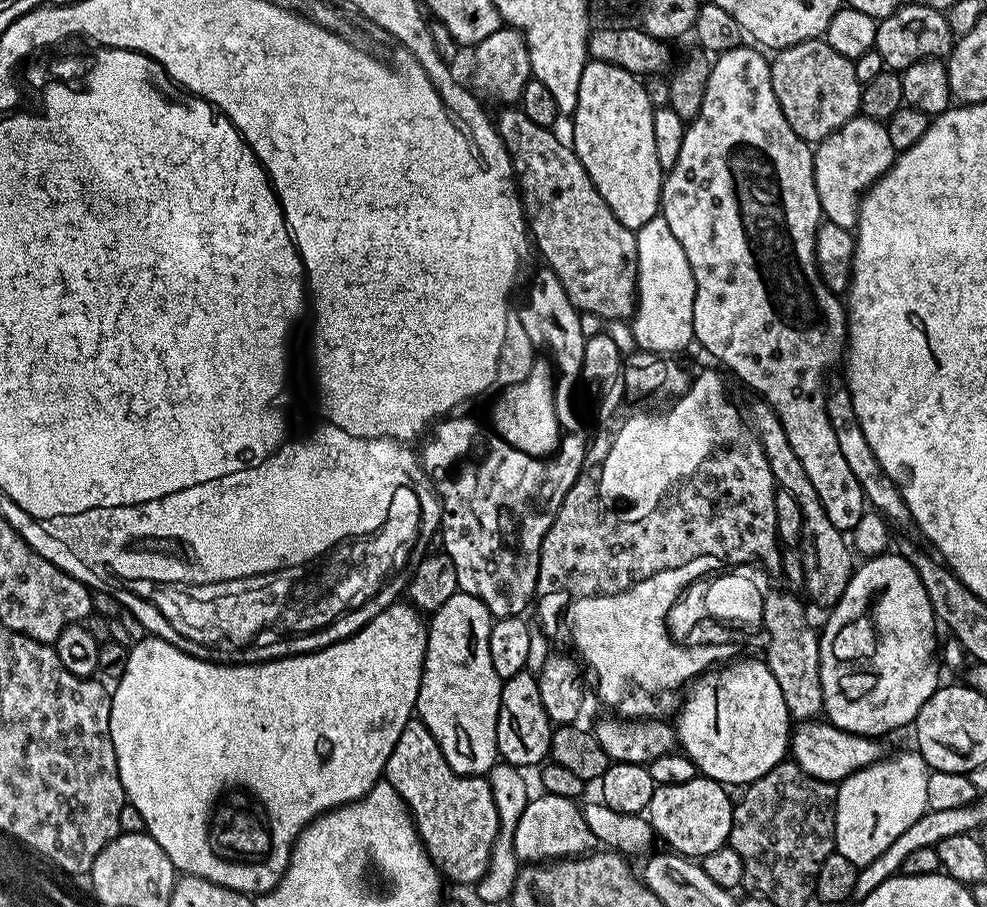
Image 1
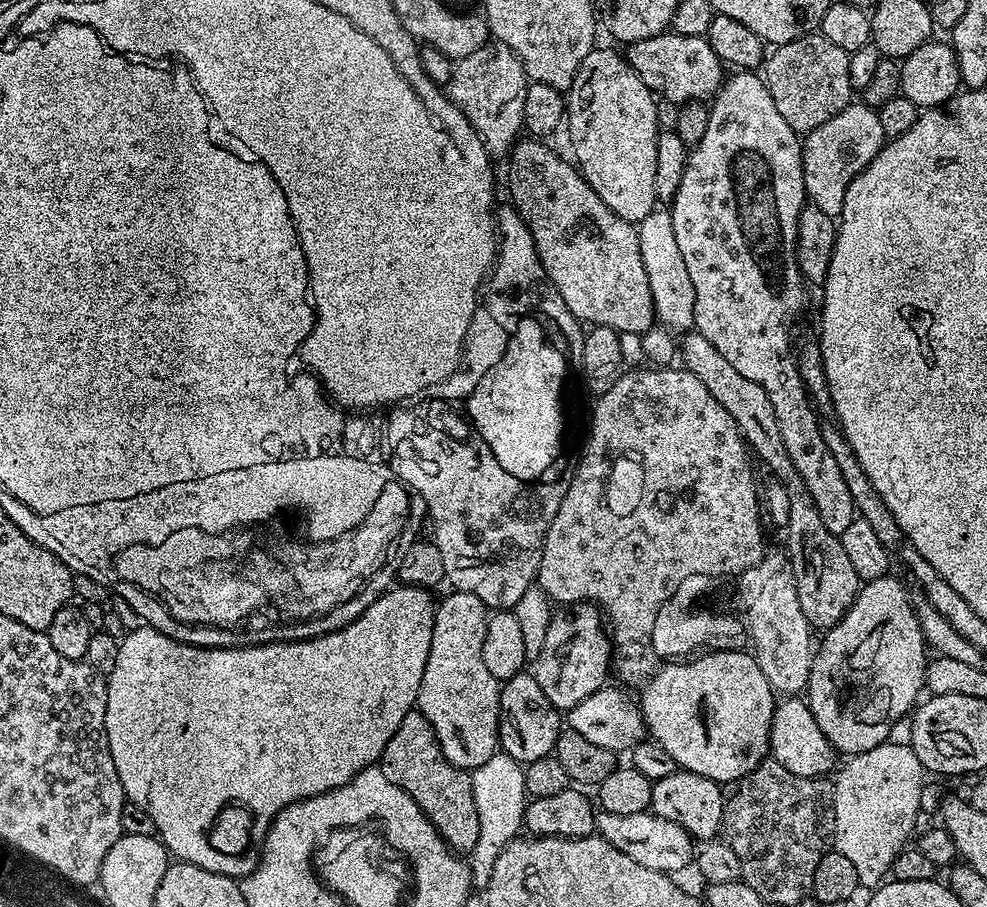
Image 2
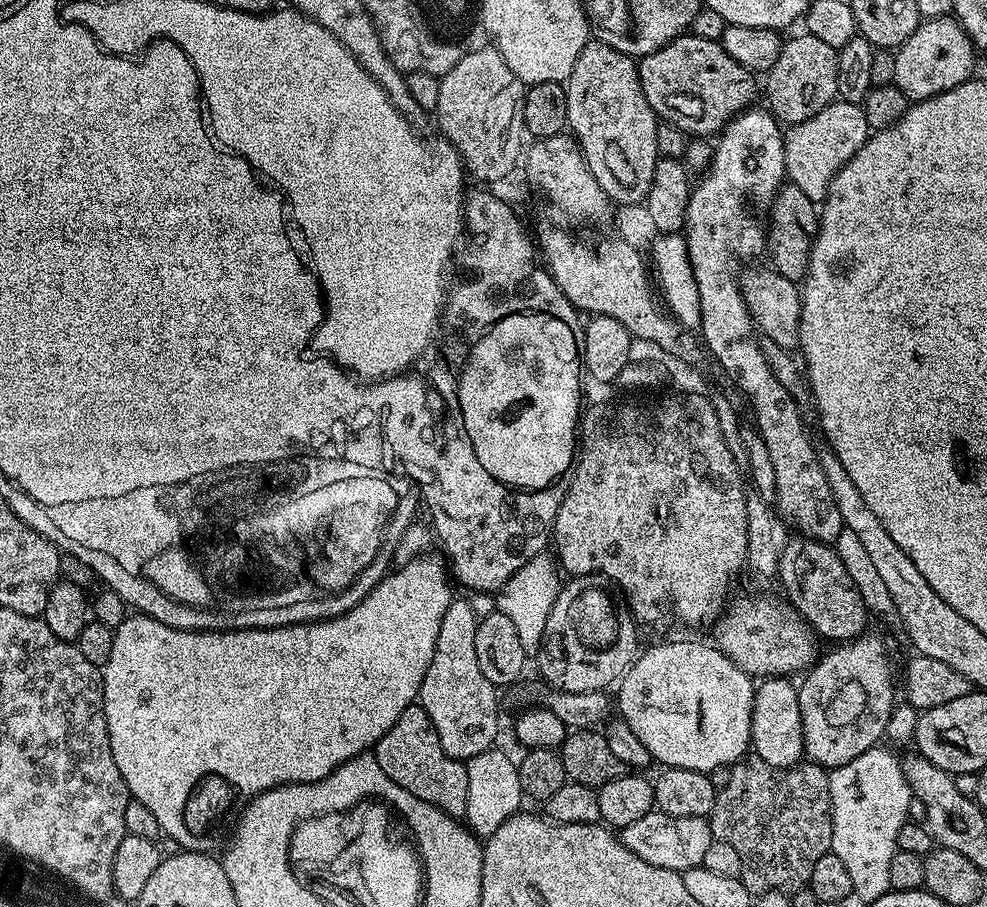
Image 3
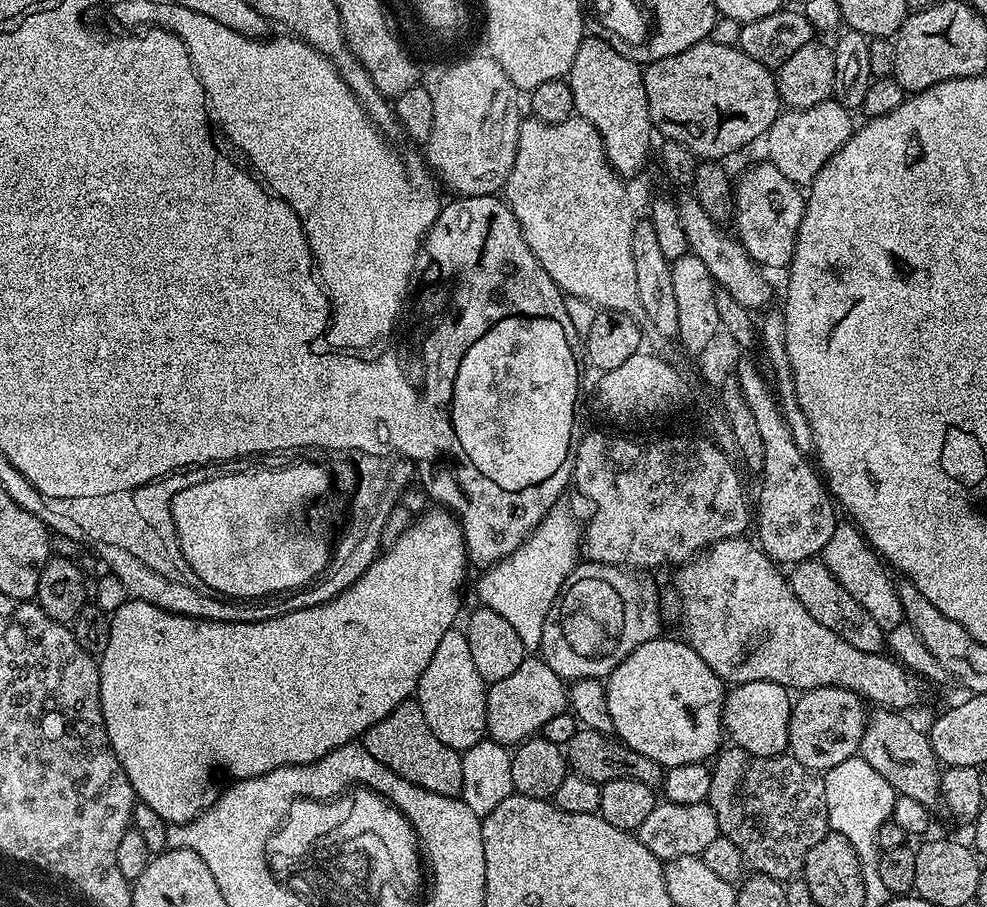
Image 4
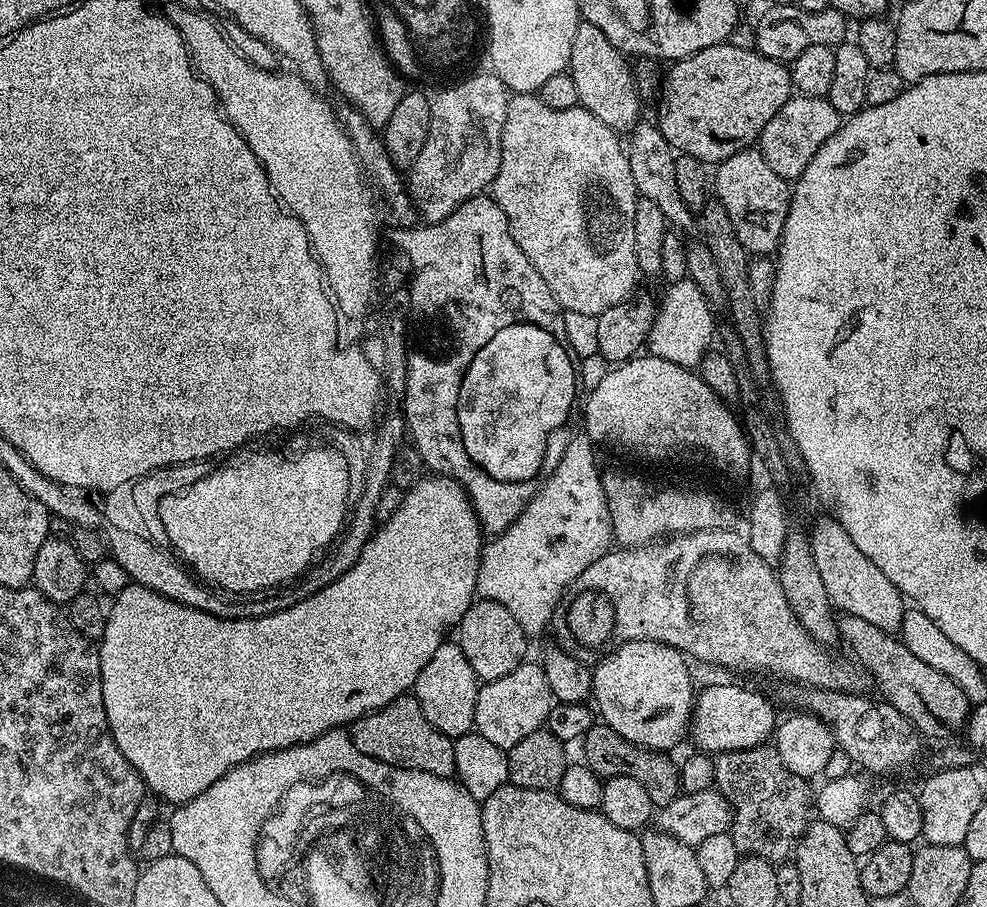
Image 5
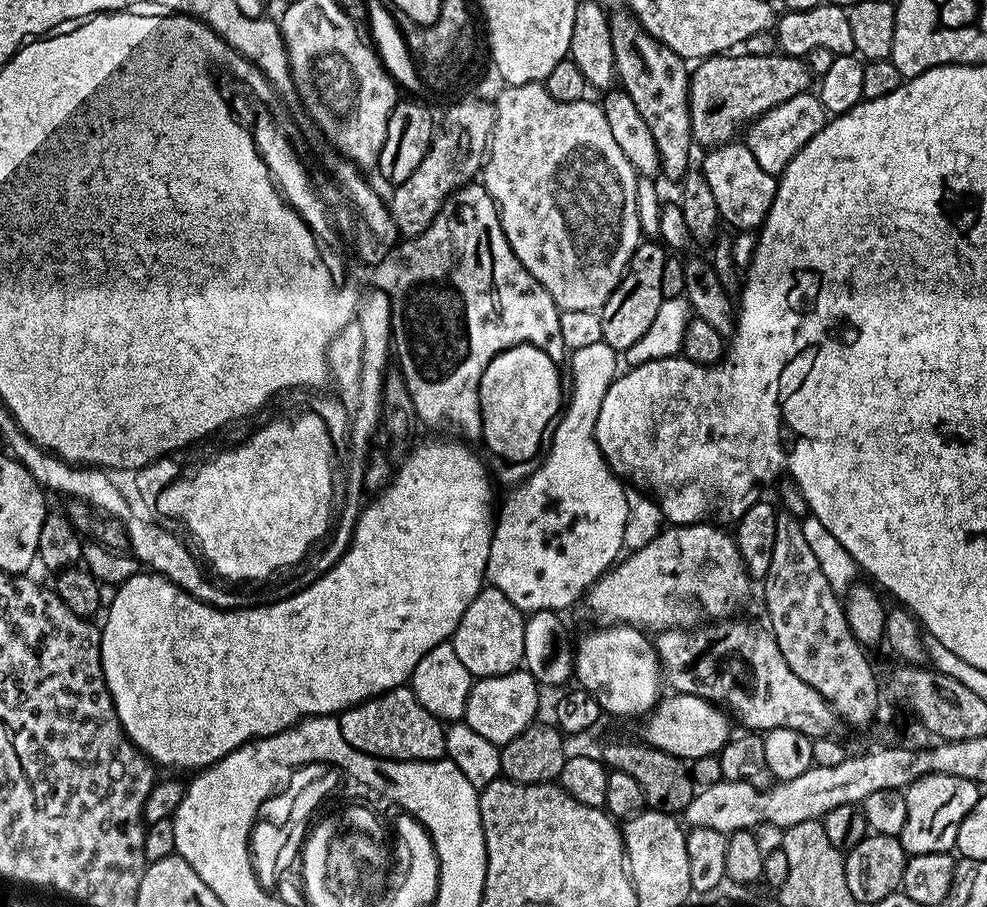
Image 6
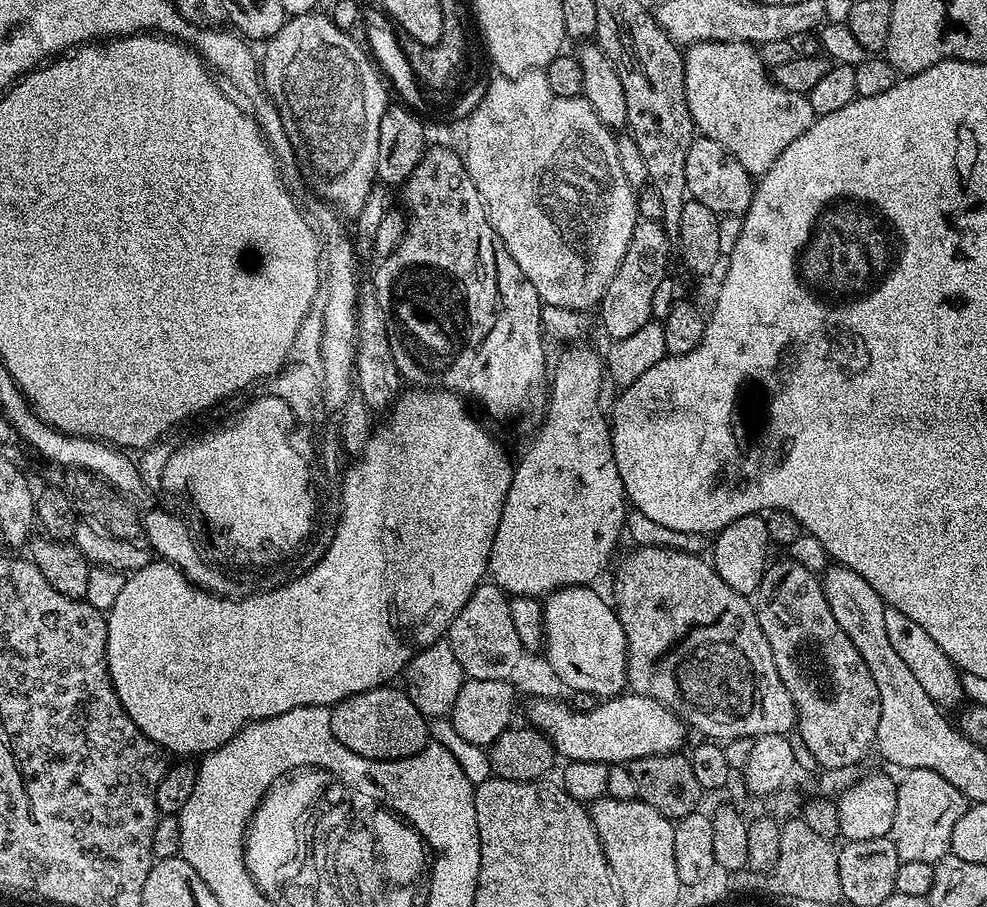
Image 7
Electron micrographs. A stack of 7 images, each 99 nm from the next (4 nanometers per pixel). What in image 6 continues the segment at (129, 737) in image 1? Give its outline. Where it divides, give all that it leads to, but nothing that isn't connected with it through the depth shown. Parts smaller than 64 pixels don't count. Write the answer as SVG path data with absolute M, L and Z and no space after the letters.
M455 439L428 440L420 445L417 443L403 463L395 469L391 479L384 484L382 491L373 495L372 501L368 500L361 507L352 541L337 564L329 572L318 577L312 585L282 600L257 604L251 608L215 608L206 602L195 600L174 582L148 570L137 571L134 578L119 585L111 593L113 601L106 609L108 617L100 628L100 657L106 686L110 690L110 698L118 714L118 722L122 722L122 730L132 739L132 745L161 769L181 768L182 771L188 772L187 774L192 774L226 758L226 754L238 750L243 744L249 744L251 740L278 734L308 719L309 716L336 716L347 708L362 703L363 700L369 700L371 696L380 696L383 692L407 685L411 681L414 666L422 662L424 655L434 650L434 646L451 641L462 614L466 614L466 606L470 606L480 589L485 587L488 574L490 542L494 527L494 480L487 463L481 457L479 460L468 449L471 447L463 439Z

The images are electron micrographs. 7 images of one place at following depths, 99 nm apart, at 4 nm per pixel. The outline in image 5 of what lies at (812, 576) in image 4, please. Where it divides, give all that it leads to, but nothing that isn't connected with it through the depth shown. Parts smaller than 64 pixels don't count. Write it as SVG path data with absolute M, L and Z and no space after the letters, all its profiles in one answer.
M845 614L838 620L838 636L841 641L844 639L851 659L867 670L875 687L876 684L880 687L879 695L905 716L921 737L948 736L967 725L970 705L966 694L946 674L913 655L901 639L884 633L863 618Z

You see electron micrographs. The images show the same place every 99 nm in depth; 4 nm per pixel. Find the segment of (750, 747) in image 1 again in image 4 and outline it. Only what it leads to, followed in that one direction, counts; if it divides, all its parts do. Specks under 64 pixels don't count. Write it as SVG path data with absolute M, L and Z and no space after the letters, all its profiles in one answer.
M657 638L650 642L642 642L642 646L638 646L638 650L634 650L609 674L606 678L604 689L606 690L606 702L610 706L610 718L614 718L614 733L620 743L625 744L630 750L638 750L638 754L646 754L646 758L654 758L654 762L658 762L661 768L667 770L674 766L686 766L686 762L711 761L713 757L721 751L722 743L720 744L720 739L725 739L726 736L724 726L724 697L726 695L726 685L718 674L714 674L714 670L710 670L710 666L706 666L706 662L702 662L702 658L698 653L683 639L664 639L665 638Z

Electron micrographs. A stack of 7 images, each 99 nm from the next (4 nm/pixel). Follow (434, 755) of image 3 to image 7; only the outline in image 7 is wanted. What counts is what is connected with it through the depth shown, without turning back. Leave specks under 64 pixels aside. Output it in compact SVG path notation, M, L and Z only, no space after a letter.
M381 686L371 688L362 694L354 694L346 698L341 704L332 708L330 726L334 730L334 738L346 746L346 750L354 750L354 754L362 754L362 758L371 760L405 760L408 756L416 756L430 742L428 735L429 717L424 716L418 706L408 697L403 687Z

